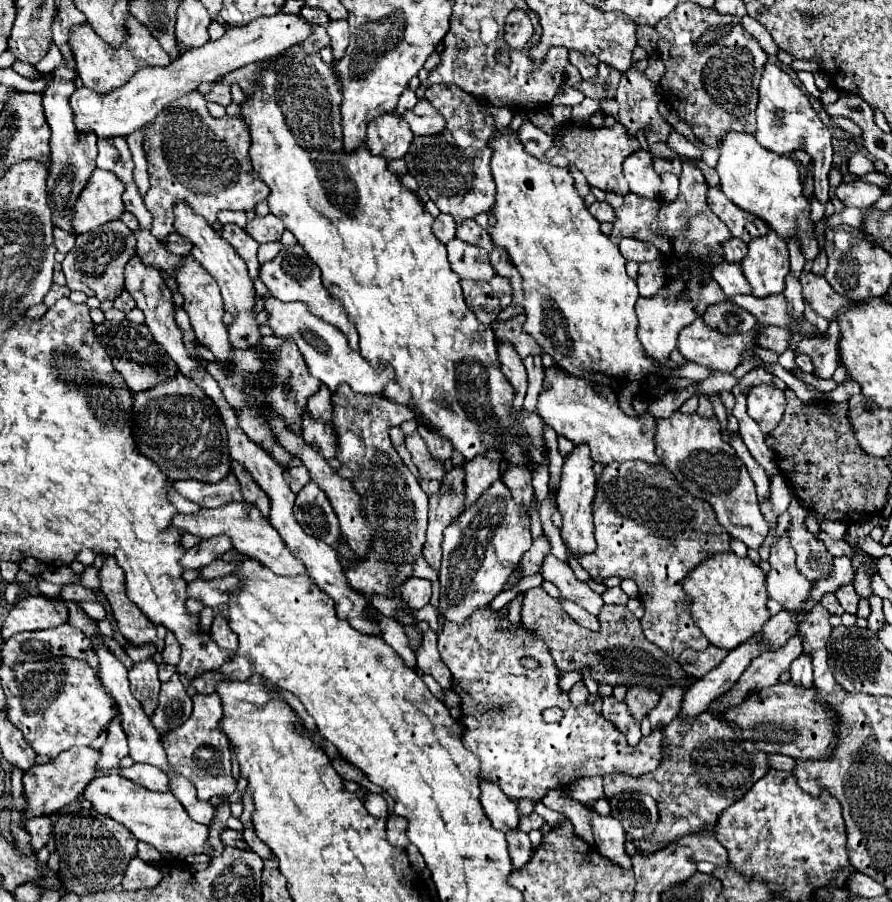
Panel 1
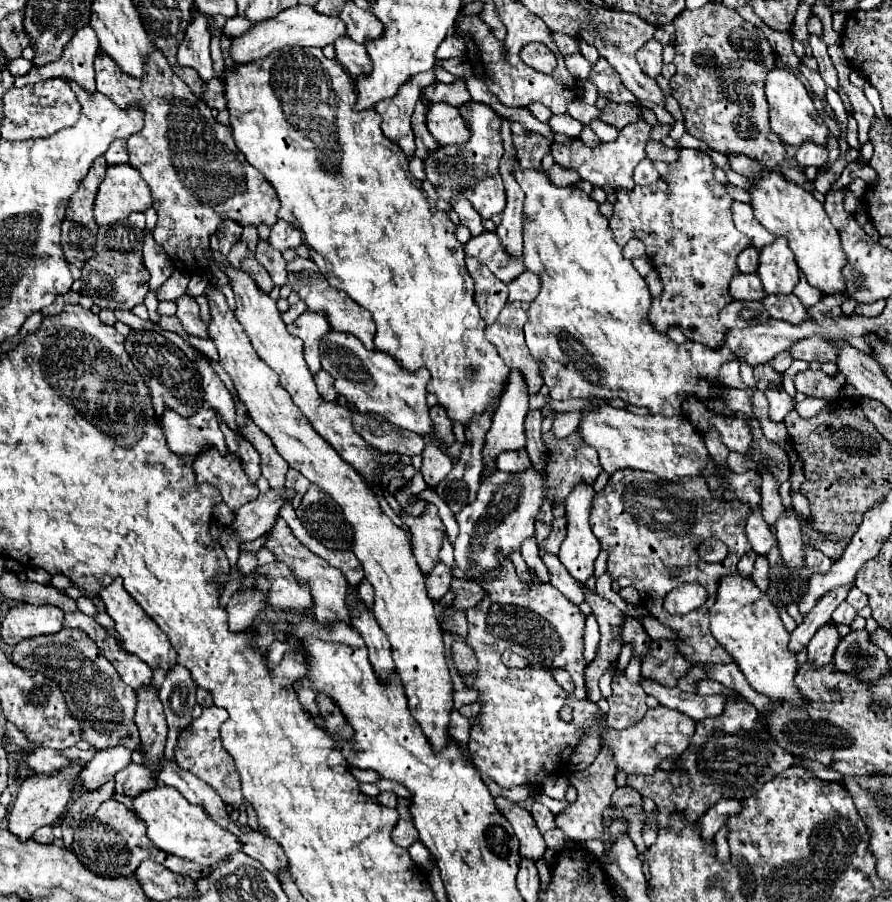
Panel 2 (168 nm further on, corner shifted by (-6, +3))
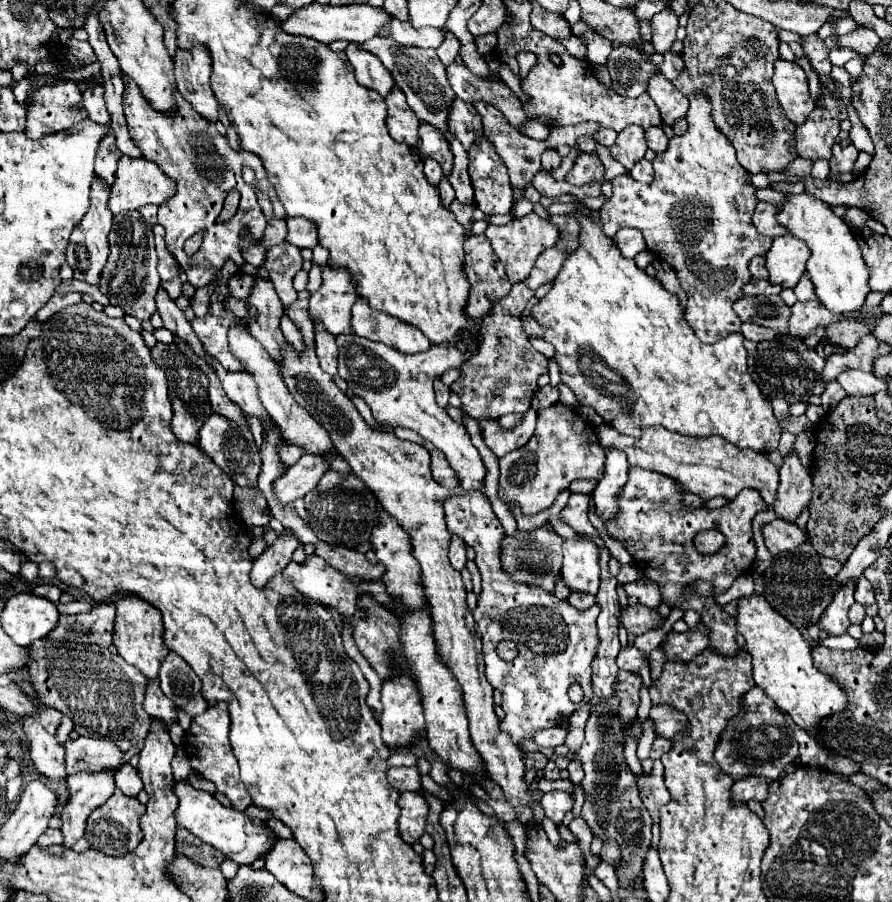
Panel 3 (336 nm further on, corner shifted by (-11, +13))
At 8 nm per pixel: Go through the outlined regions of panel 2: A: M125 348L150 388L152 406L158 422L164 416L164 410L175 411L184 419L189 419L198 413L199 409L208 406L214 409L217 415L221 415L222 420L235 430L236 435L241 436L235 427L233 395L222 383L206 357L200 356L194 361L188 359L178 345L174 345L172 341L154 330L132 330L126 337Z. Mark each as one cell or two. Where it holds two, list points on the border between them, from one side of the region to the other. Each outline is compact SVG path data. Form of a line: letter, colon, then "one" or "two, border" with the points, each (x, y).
A: two, border (193, 361), (201, 375), (203, 398), (207, 405)

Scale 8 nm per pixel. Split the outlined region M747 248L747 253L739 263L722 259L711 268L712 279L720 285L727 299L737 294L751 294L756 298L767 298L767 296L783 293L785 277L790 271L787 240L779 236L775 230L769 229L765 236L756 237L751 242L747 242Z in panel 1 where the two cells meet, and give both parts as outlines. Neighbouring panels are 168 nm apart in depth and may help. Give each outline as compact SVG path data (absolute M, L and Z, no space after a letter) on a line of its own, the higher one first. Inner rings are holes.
M775 230L747 242L748 251L740 261L745 281L752 287L751 295L767 298L783 293L785 277L790 271L787 240Z
M722 259L712 266L710 273L712 279L717 282L717 285L720 285L720 289L723 290L727 299L733 298L737 294L751 294L752 287L748 281L745 281L740 263Z

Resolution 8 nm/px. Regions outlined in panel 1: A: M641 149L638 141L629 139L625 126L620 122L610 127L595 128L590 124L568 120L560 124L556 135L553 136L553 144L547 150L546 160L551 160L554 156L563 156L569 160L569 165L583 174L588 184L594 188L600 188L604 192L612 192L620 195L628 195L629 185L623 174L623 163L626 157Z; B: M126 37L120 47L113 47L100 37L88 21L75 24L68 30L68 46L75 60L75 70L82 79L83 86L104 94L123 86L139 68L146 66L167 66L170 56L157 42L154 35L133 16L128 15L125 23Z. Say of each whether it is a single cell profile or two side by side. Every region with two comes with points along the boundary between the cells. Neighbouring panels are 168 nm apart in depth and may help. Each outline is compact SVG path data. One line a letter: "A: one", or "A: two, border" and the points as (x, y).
A: one
B: one

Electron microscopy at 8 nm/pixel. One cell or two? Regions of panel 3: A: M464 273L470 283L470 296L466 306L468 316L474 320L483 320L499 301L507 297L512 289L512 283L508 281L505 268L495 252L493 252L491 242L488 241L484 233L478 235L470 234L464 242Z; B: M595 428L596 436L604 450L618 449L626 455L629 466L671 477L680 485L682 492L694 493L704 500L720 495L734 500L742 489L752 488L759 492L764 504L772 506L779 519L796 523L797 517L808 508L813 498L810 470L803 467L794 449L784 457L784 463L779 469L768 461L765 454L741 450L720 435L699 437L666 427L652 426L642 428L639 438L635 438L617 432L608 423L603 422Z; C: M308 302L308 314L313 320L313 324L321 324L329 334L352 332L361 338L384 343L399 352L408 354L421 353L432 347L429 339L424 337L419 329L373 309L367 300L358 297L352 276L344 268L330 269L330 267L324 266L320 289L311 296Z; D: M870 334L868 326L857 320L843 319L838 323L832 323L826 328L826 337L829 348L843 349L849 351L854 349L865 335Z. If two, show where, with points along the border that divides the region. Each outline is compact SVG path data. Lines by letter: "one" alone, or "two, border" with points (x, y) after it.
A: one
B: two, border (779, 469), (779, 480), (772, 506)
C: two, border (358, 297), (351, 305), (349, 320), (351, 331)
D: one

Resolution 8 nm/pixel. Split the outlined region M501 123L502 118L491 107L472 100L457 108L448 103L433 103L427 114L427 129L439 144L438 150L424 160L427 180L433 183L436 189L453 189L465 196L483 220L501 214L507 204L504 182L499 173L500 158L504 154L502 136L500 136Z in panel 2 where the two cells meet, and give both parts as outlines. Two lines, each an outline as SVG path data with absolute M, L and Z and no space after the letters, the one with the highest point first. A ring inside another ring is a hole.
M472 100L457 107L457 109L461 111L462 118L468 124L471 133L470 140L462 145L439 146L433 155L425 159L424 164L427 180L433 183L436 189L445 188L457 191L458 194L465 196L465 199L472 204L474 210L478 211L483 220L491 219L492 215L504 212L507 204L504 182L499 173L500 158L504 154L502 136L500 136L502 118L488 105Z
M433 103L427 114L427 129L439 146L462 145L471 133L461 111L448 103Z

